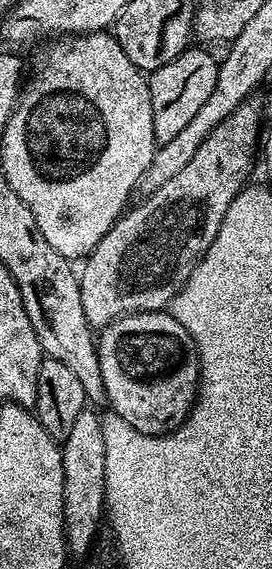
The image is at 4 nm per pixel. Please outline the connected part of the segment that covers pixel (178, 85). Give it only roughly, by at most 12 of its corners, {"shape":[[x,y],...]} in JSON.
{"shape":[[188,46],[150,72],[156,144],[173,141],[217,85],[220,60]]}

